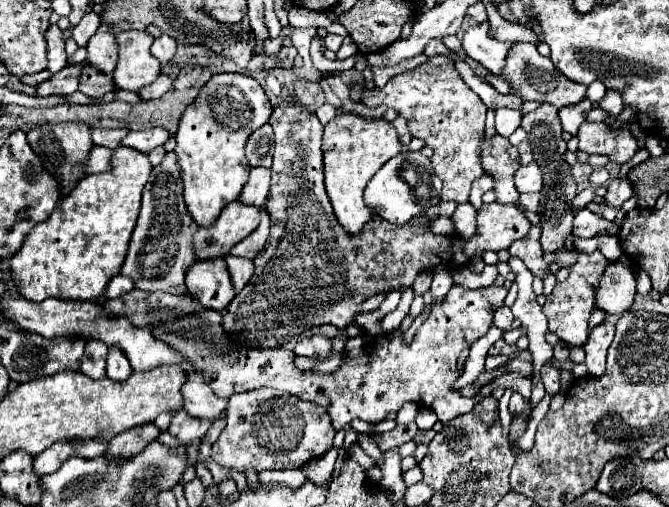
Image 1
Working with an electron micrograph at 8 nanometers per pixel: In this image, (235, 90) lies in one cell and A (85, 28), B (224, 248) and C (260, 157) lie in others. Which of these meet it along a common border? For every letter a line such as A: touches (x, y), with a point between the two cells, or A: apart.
A: apart
B: touches (218, 214)
C: touches (247, 141)

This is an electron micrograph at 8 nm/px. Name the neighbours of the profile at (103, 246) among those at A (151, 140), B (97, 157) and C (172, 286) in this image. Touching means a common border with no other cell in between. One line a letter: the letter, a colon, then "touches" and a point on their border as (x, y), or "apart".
A: touches (134, 148)
B: touches (103, 171)
C: touches (136, 220)

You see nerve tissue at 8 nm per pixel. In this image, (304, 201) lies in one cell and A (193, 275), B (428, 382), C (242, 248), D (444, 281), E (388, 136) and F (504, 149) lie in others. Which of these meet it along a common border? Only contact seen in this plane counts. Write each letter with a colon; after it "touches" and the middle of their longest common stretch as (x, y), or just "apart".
A: touches (229, 303)
B: touches (241, 342)
C: touches (268, 231)
D: touches (442, 268)
E: touches (329, 197)
F: touches (506, 203)

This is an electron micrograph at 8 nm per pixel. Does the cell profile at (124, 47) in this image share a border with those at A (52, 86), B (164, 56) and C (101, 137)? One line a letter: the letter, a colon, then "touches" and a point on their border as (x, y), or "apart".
A: apart
B: touches (153, 54)
C: apart

